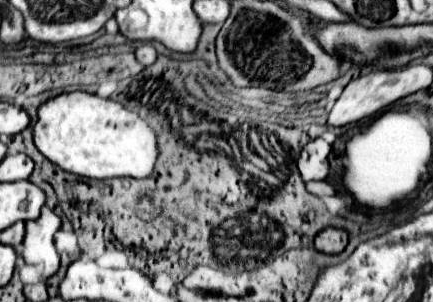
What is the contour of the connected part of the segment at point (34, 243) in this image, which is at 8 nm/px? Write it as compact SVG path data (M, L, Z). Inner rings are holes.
M49 207L41 209L41 217L35 221L27 221L27 231L23 239L21 257L29 265L37 265L41 269L43 279L49 279L57 273L61 255L55 247L55 233L61 229L61 217L57 217Z

